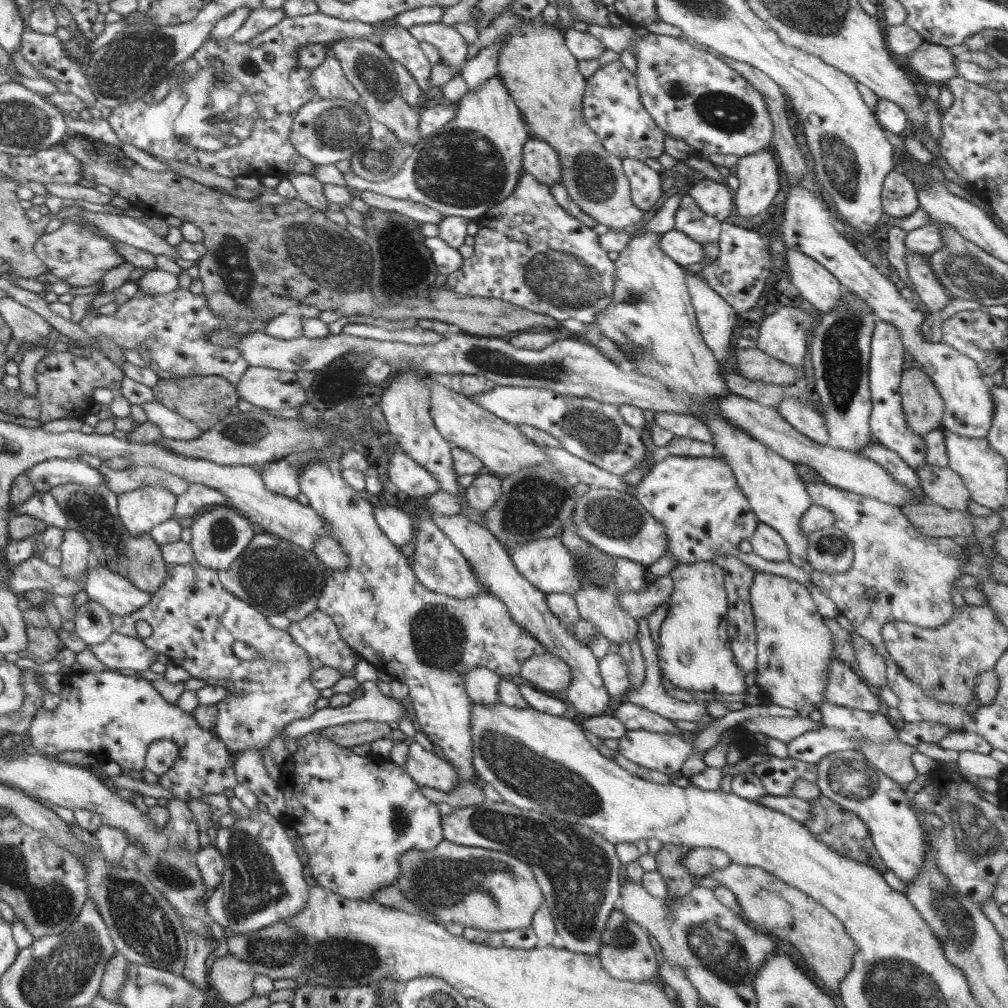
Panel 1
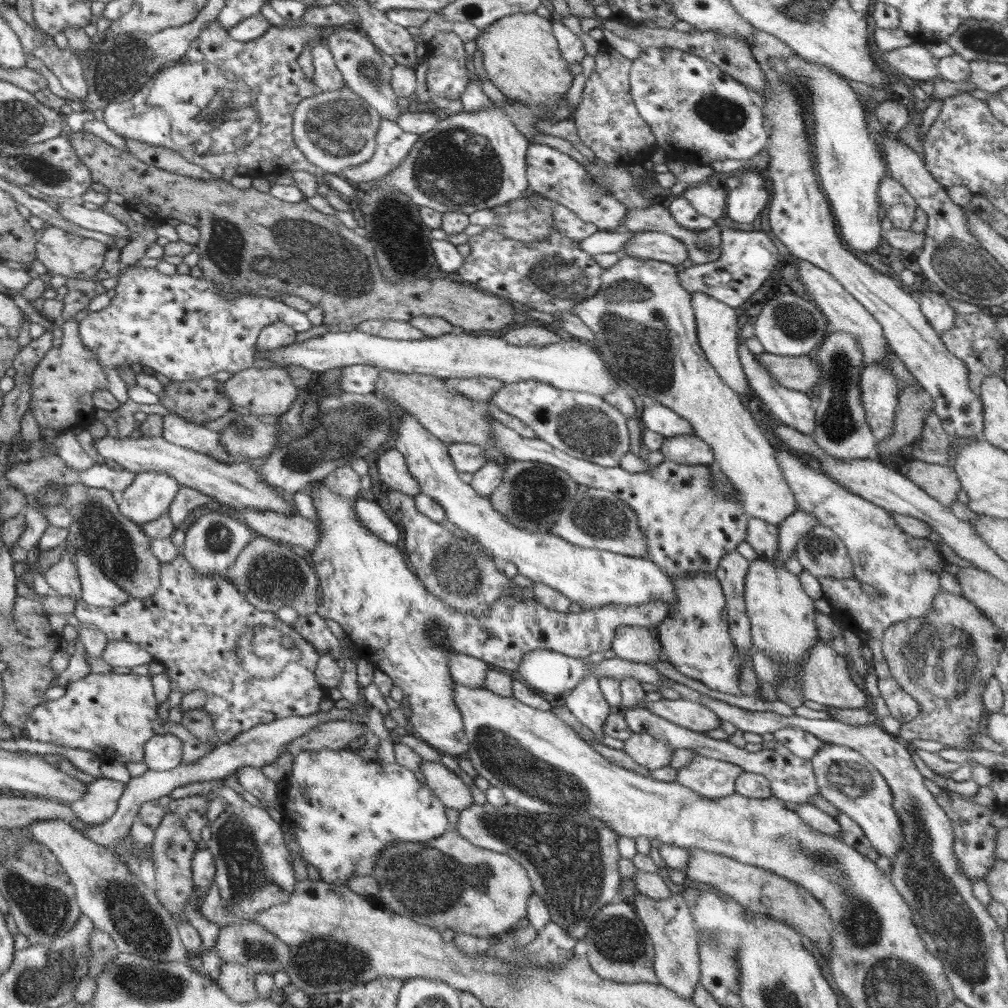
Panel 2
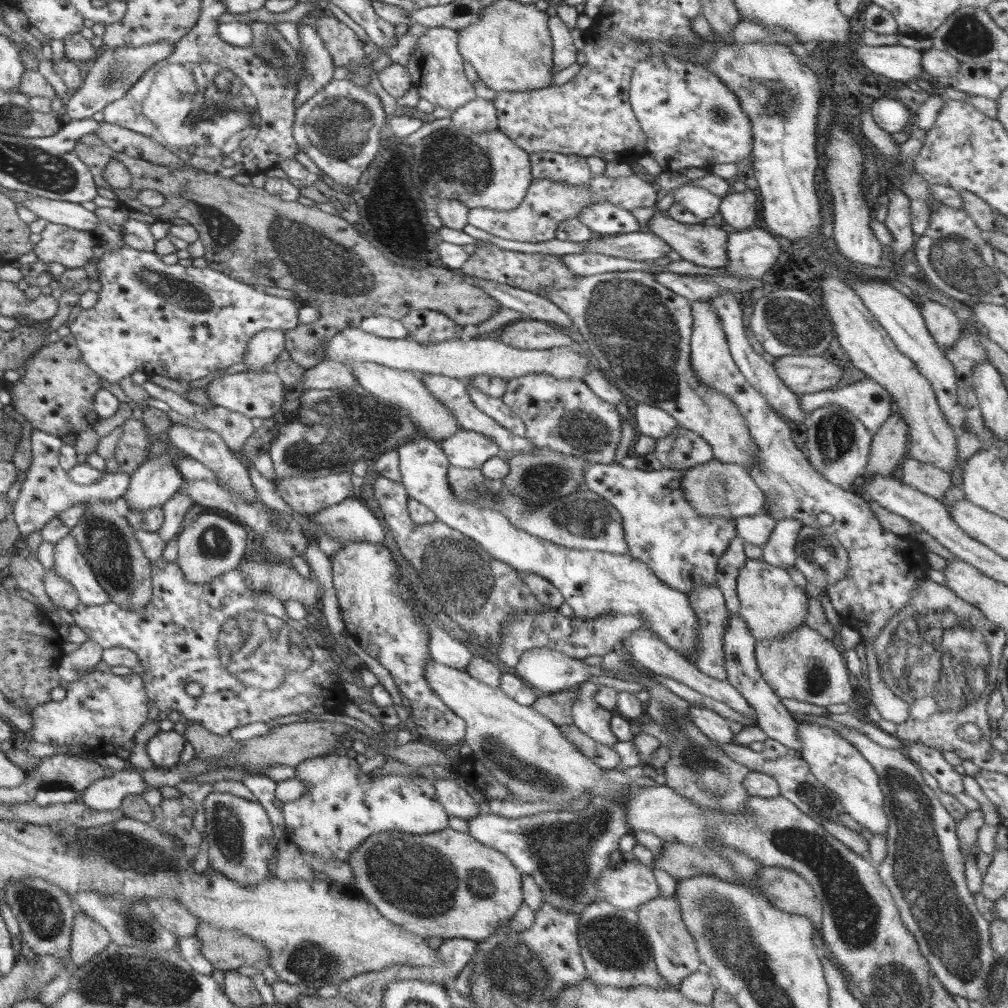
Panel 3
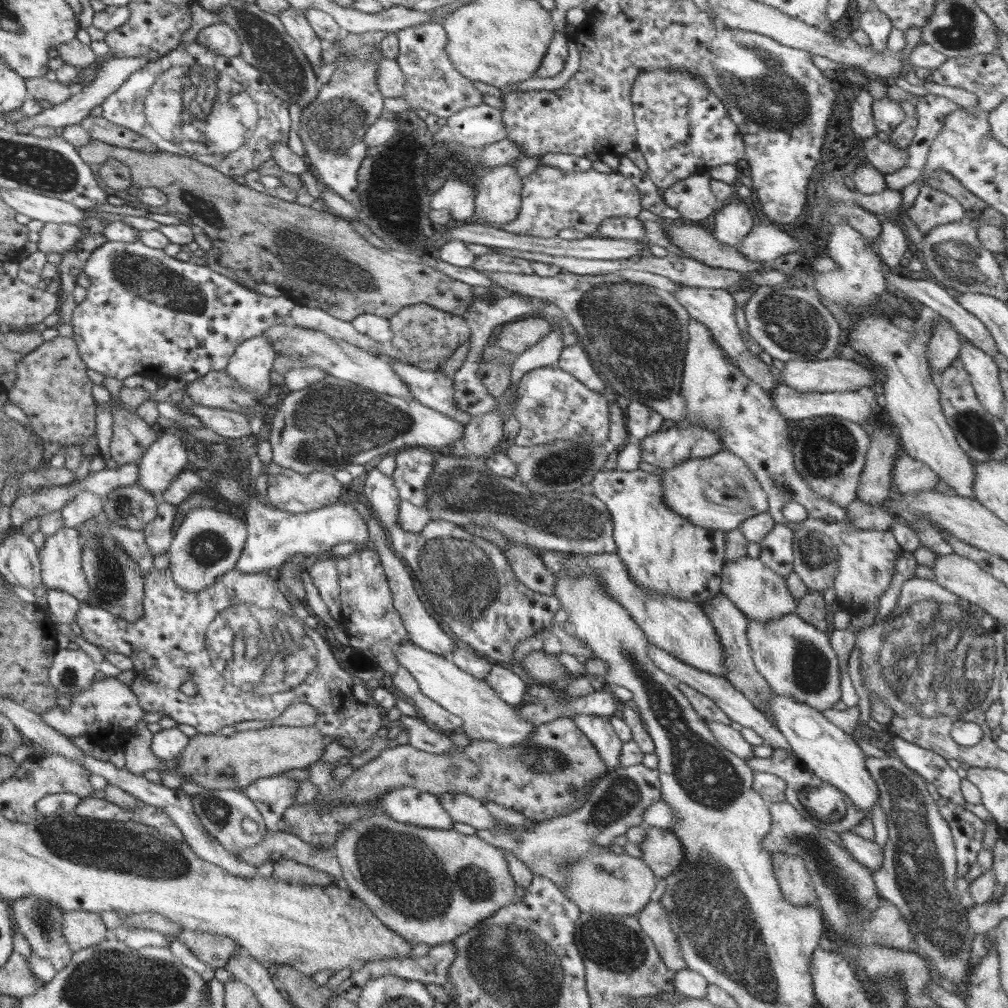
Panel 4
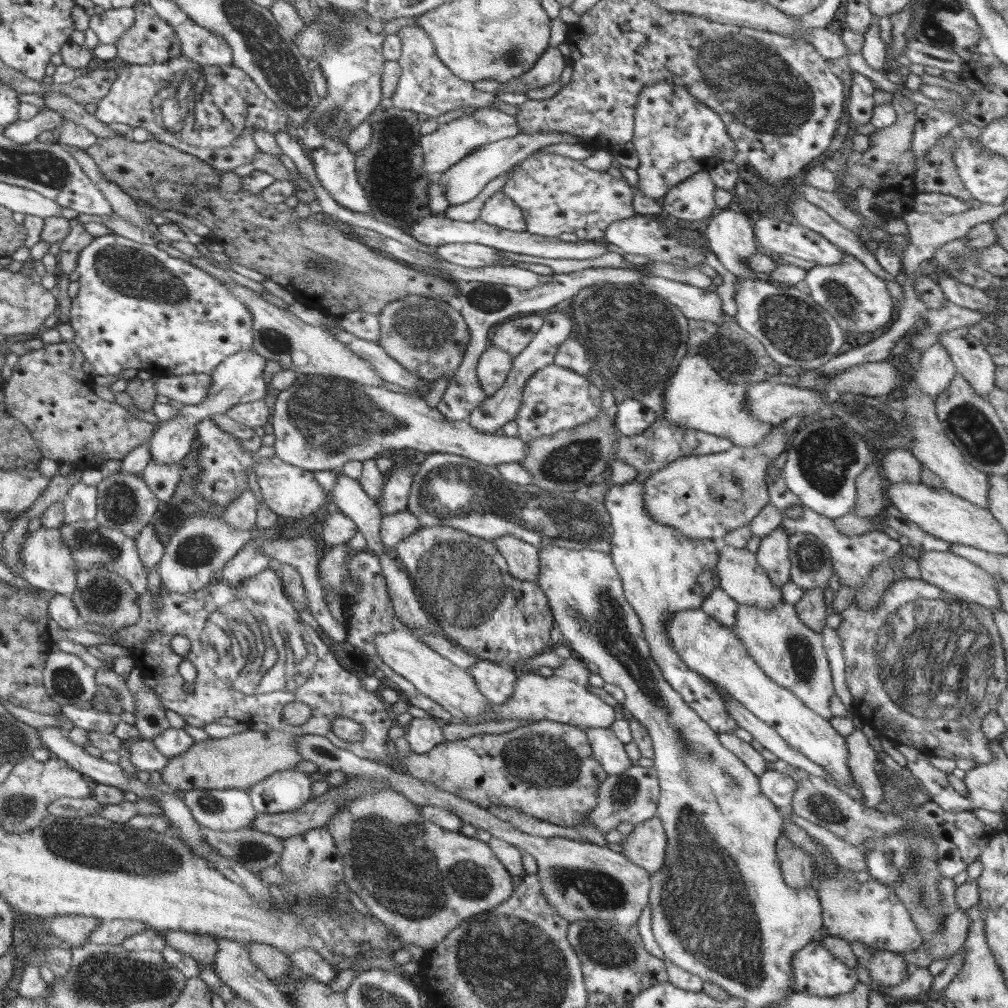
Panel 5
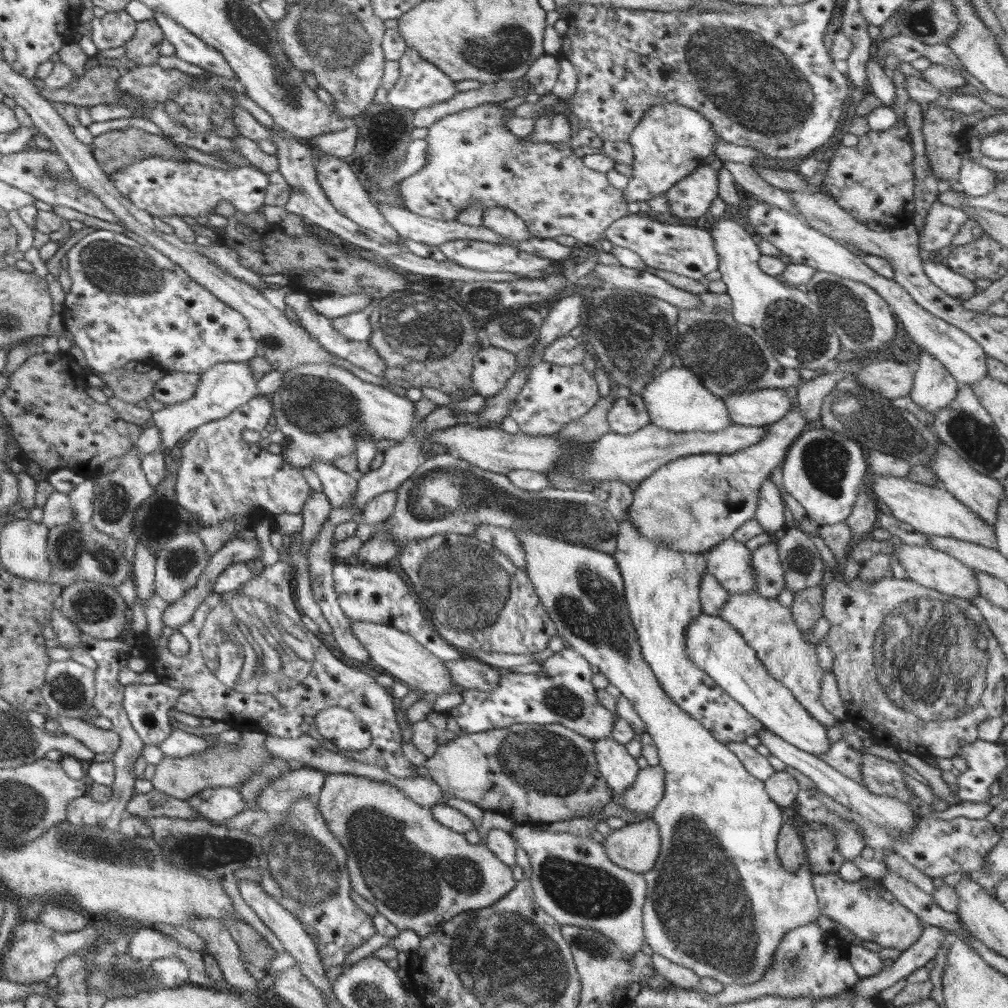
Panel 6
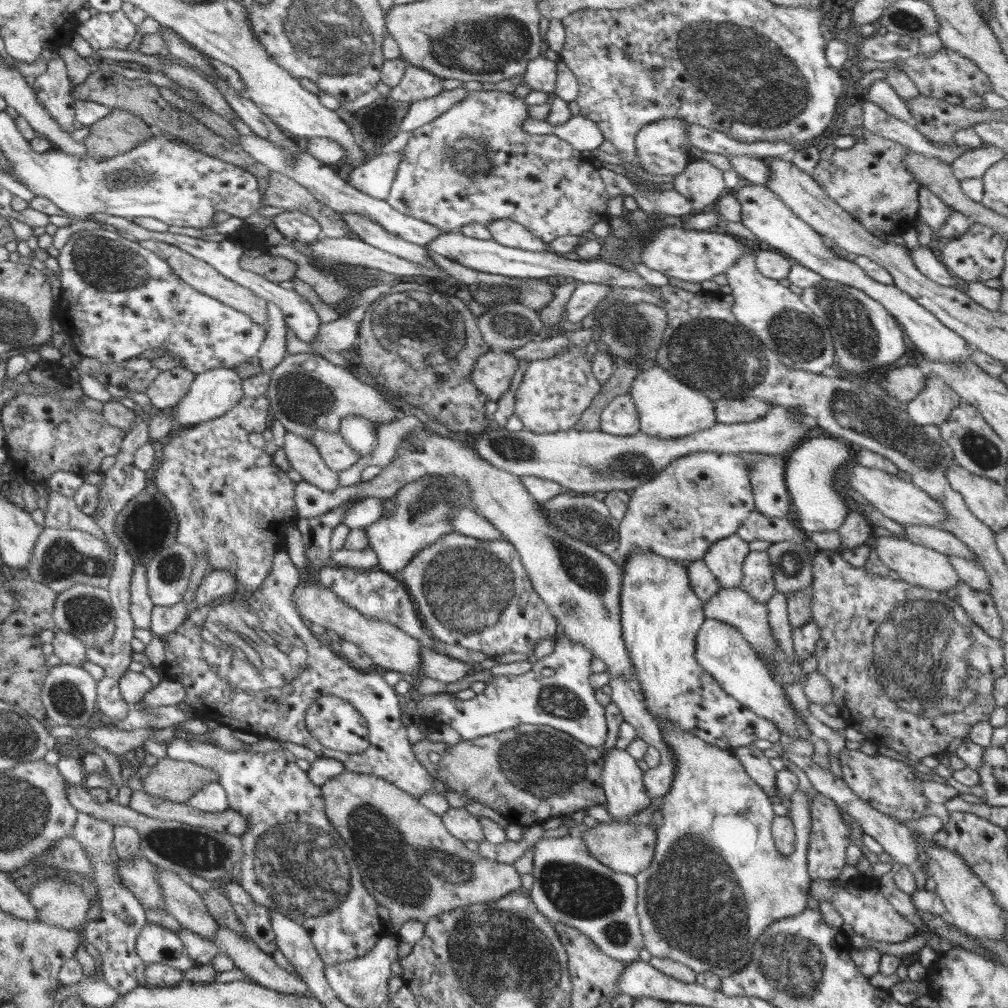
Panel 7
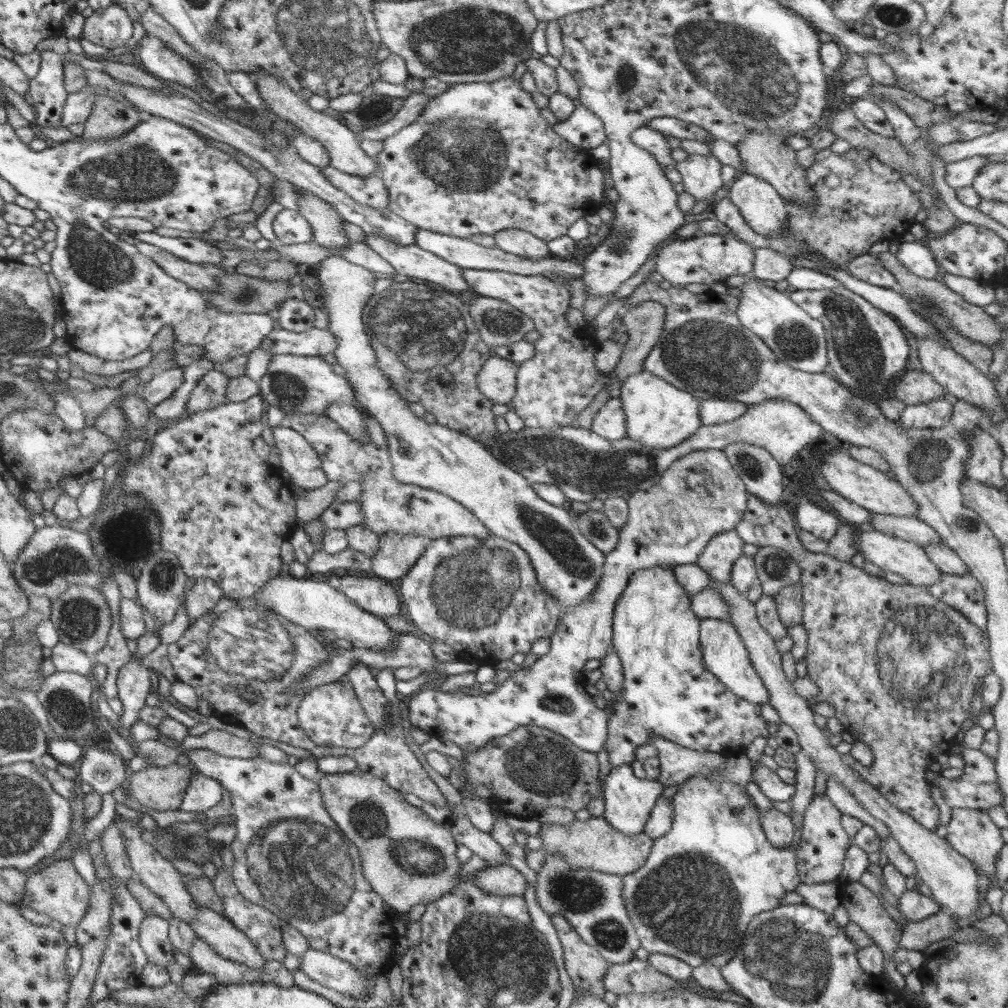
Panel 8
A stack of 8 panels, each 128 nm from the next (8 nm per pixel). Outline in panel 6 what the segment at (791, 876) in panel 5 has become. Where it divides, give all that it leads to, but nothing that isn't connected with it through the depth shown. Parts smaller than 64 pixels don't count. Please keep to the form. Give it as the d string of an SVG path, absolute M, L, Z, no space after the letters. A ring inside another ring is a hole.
M785 819L777 838L777 855L783 868L796 872L801 864L807 860L807 852L801 841L801 834L797 832L792 821Z

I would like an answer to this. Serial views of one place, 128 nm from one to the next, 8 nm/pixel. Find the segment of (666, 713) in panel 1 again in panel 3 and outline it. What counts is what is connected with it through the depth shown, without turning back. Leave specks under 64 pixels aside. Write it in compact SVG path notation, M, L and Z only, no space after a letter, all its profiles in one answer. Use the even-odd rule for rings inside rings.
M692 705L689 708L688 715L690 715L690 722L694 723L698 729L708 738L710 741L714 741L720 744L733 744L733 745L746 745L746 744L735 744L734 735L732 730L729 728L729 722L726 721L722 716L715 714L713 710L709 708L706 709L704 707L697 707L696 705Z

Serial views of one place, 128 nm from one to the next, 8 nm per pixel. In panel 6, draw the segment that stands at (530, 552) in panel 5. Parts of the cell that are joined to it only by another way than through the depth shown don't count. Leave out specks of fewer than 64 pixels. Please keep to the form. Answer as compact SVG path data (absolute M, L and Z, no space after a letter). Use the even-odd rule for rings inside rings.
M479 524L474 536L483 543L498 547L513 563L514 566L526 570L526 557L522 541L512 529L500 528L491 524Z

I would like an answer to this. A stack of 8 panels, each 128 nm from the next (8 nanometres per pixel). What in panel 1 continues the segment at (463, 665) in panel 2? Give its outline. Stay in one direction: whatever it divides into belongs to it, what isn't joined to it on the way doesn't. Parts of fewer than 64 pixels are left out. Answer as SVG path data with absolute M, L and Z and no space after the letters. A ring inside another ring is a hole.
M474 667L464 674L464 688L469 700L484 707L498 703L498 686L502 678L486 667Z

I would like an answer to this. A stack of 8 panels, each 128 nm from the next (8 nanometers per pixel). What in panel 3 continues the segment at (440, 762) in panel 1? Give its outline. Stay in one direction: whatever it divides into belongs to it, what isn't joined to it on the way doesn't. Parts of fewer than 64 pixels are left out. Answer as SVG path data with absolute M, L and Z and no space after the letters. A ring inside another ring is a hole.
M436 779L433 784L438 801L448 816L457 816L468 820L479 815L479 804L472 799L472 796L463 790L456 781Z

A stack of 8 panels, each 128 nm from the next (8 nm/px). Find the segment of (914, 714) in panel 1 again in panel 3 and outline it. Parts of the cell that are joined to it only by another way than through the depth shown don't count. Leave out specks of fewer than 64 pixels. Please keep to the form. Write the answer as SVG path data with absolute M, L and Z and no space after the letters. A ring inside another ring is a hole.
M693 300L691 303L692 314L692 334L691 334L691 365L695 373L699 376L699 381L708 385L711 389L716 389L719 393L725 394L726 397L738 407L739 413L743 416L751 439L757 446L757 452L754 452L750 476L754 482L763 490L768 498L768 514L774 520L791 518L799 520L803 526L809 526L820 529L826 534L835 536L839 543L846 549L849 558L849 567L844 579L837 580L834 584L828 585L824 591L829 596L832 606L839 613L842 625L848 625L855 628L862 638L868 642L865 646L864 655L866 655L866 679L869 681L870 700L882 719L900 725L908 719L908 704L902 702L902 698L896 697L892 690L882 682L880 672L878 672L878 662L874 655L873 644L877 639L880 631L886 626L886 623L892 616L901 615L907 602L912 600L913 594L919 589L921 580L927 577L927 565L924 547L914 538L900 536L886 530L880 521L874 516L868 498L857 491L847 491L842 487L828 482L822 473L810 466L808 458L803 452L796 447L793 437L793 425L784 419L780 414L774 412L774 409L768 404L768 401L745 379L745 376L739 371L734 359L729 351L729 342L720 326L720 318L716 316L714 308L708 301ZM820 512L827 512L833 516L833 522L827 527L821 527L816 520L816 515Z

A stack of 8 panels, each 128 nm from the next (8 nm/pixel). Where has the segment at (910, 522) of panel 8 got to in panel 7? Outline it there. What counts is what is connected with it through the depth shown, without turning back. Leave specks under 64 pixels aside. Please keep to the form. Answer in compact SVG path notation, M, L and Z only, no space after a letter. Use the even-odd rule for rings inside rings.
M901 524L905 528L904 538L910 542L927 546L932 550L937 550L940 554L954 554L975 560L975 554L968 549L959 538L956 538L946 529L932 528L931 526L918 526L916 524Z

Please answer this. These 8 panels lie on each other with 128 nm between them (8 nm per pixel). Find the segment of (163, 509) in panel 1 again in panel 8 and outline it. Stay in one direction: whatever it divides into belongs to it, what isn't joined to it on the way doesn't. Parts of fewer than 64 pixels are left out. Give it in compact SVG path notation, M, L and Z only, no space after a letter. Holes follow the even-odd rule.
M219 368L209 370L192 389L186 403L186 414L208 410L227 402L229 377Z

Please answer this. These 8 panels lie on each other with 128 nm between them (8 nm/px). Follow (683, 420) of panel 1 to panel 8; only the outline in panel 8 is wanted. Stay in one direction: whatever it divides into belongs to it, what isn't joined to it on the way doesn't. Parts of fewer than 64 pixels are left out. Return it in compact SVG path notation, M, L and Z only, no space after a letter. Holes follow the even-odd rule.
M620 397L608 399L593 418L591 429L611 441L626 437L626 417L621 404Z

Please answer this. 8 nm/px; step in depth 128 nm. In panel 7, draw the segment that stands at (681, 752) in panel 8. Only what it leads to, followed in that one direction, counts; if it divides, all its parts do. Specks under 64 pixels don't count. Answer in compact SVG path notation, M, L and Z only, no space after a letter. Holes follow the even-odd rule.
M610 674L610 682L608 684L612 688L612 694L610 698L612 702L616 704L620 714L624 717L624 721L630 724L635 730L637 738L647 742L649 746L653 746L661 754L661 760L658 764L649 767L646 773L643 773L643 783L646 787L646 795L650 795L653 799L663 798L672 786L673 776L675 775L675 758L673 758L673 752L669 750L669 746L664 742L664 733L660 728L660 725L654 720L654 716L648 712L642 695L636 688L634 683L628 683L624 674L616 674L616 677L612 677Z

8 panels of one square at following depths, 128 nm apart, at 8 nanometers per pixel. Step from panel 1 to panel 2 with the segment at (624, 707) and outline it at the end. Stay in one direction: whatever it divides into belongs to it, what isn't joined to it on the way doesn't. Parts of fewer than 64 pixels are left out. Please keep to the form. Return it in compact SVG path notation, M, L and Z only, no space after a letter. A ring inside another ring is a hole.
M644 706L624 708L621 714L632 733L650 734L653 738L671 746L674 751L678 748L690 748L702 756L728 761L741 766L746 772L764 775L769 780L772 796L787 804L790 809L796 808L800 804L814 804L810 802L810 797L822 796L810 760L794 756L788 748L778 741L766 741L760 751L749 752L744 747L736 747L727 740L716 740L716 738L710 738L706 734L677 726L649 712Z

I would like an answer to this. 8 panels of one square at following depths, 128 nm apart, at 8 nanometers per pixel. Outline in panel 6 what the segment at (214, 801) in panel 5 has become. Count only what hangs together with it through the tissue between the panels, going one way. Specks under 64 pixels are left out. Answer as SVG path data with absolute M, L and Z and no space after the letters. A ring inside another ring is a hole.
M224 786L202 790L185 802L214 825L223 824L246 809L238 790Z

